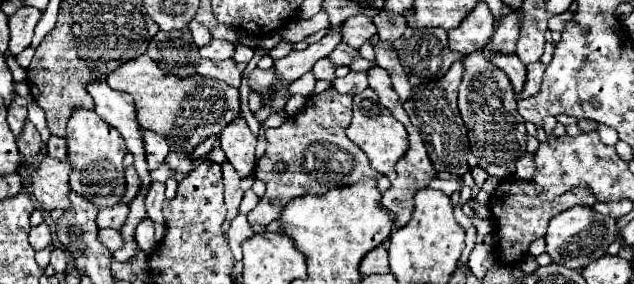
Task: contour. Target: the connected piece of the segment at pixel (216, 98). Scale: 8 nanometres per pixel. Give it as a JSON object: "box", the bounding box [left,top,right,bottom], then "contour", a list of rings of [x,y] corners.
{"box":[108,55,240,151],"contour":[[[148,55],[122,63],[116,71],[108,73],[108,85],[118,91],[126,91],[134,97],[136,117],[142,129],[168,137],[174,151],[196,147],[210,135],[218,135],[230,121],[240,115],[240,93],[224,81],[214,81],[202,75],[180,79],[164,73],[156,61]]]}

